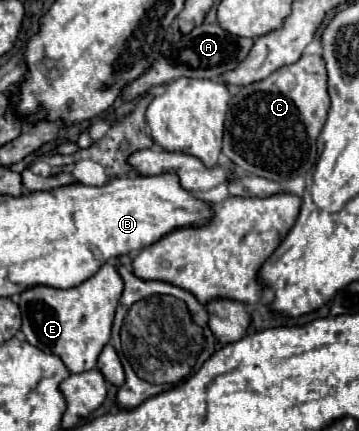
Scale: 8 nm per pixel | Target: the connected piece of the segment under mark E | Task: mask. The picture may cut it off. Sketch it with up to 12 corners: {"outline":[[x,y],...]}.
{"outline":[[110,263],[16,299],[30,345],[94,369],[124,283]]}

